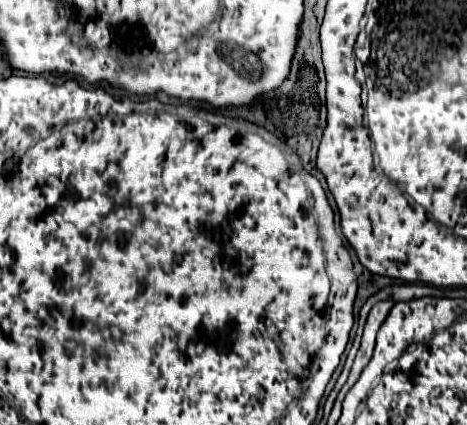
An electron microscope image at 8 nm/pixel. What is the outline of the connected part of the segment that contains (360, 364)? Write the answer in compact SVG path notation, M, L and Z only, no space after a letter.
M385 299L385 301L379 301L373 305L369 317L367 317L367 325L365 325L365 331L363 331L363 339L361 339L361 347L359 347L359 353L355 357L355 363L351 367L351 373L349 373L349 379L347 383L343 385L343 391L341 391L341 397L349 391L349 387L359 379L363 367L369 363L371 359L371 353L373 353L373 347L375 347L375 337L377 337L377 331L381 327L381 323L385 321L385 317L389 315L389 309L395 305L393 299Z

